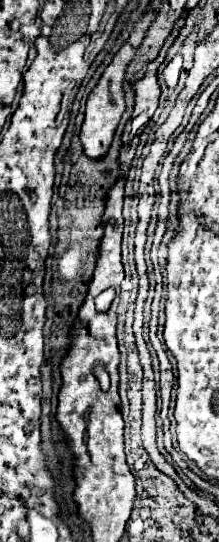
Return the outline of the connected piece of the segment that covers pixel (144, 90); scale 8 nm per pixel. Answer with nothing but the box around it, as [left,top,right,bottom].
[133,17,185,108]

